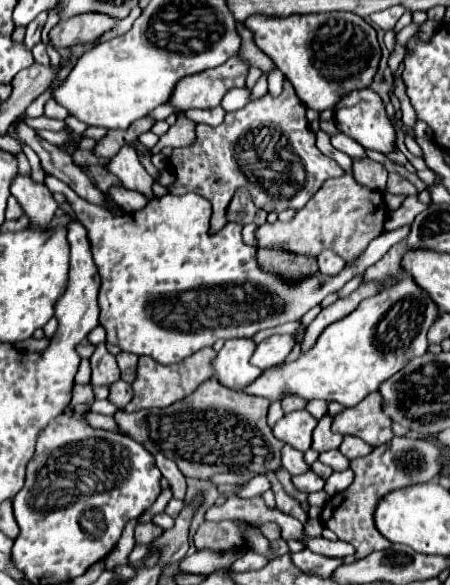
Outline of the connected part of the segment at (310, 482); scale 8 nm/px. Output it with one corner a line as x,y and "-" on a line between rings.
306,472
306,474
294,476
292,480
294,480
296,488
302,490
302,492
318,492
326,484
326,480
322,476
318,476
318,474
314,474
314,472

